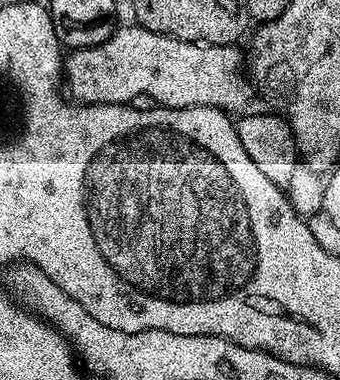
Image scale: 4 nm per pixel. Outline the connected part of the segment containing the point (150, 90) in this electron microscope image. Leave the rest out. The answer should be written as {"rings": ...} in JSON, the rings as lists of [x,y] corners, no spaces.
{"rings":[[[136,24],[118,25],[107,40],[94,46],[69,50],[63,58],[63,86],[70,99],[83,106],[115,104],[124,106],[144,96],[158,107],[178,110],[192,106],[213,106],[230,116],[262,113],[263,106],[253,98],[255,86],[243,69],[243,54],[236,45],[207,46],[203,42],[188,42],[159,32],[151,32]]]}

